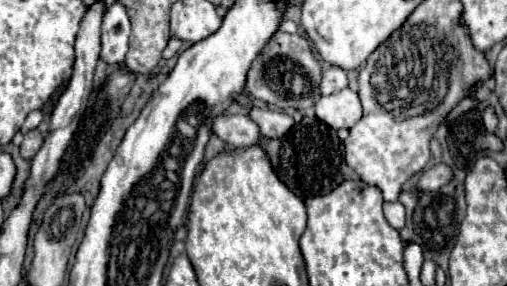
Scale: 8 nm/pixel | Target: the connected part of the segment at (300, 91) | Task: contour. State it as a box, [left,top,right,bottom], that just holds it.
[246,32,322,108]

